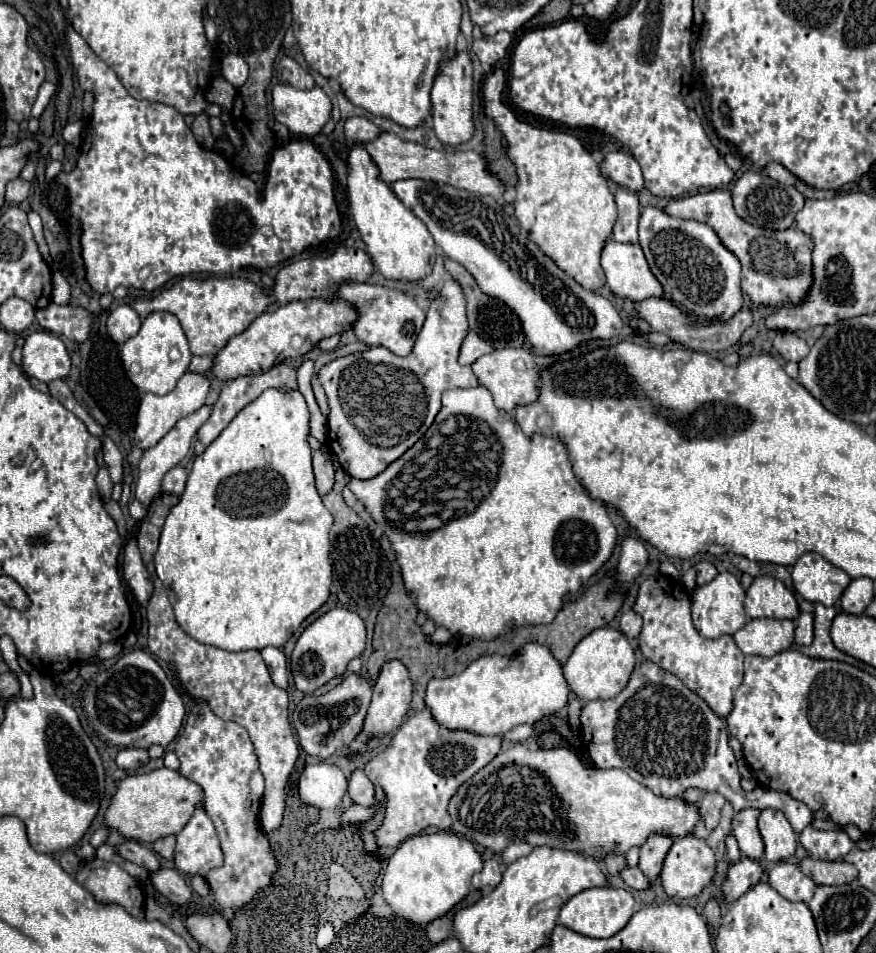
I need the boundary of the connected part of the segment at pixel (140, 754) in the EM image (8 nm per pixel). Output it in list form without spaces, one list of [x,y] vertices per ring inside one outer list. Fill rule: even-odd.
[[[136,747],[122,749],[116,757],[116,763],[122,769],[138,769],[146,761],[148,761],[148,751],[146,749],[136,749]]]

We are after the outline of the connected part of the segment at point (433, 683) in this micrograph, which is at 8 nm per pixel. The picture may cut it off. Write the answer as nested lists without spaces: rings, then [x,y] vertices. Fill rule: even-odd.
[[[528,643],[524,649],[520,649],[516,655],[500,657],[480,657],[474,663],[470,663],[462,673],[446,677],[446,679],[430,679],[426,687],[424,703],[432,713],[432,719],[450,731],[470,731],[476,735],[504,735],[506,731],[524,725],[524,723],[536,723],[544,715],[560,711],[568,703],[568,683],[562,675],[560,663],[552,659],[552,653],[544,645]]]

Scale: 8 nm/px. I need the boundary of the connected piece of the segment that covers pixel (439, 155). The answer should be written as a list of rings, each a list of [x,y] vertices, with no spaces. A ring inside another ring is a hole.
[[[380,133],[374,141],[368,143],[354,143],[368,151],[372,161],[378,165],[380,179],[384,183],[394,183],[398,179],[424,179],[424,181],[438,181],[448,183],[452,187],[460,187],[478,195],[490,195],[500,205],[504,203],[504,183],[488,169],[486,157],[478,151],[456,151],[456,153],[444,153],[436,149],[428,149],[418,143],[402,141],[394,133]]]

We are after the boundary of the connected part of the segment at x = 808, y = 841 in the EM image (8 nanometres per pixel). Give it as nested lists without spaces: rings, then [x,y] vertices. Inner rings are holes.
[[[808,825],[798,839],[810,857],[824,861],[836,861],[854,847],[854,841],[844,831],[818,831],[812,825]]]

